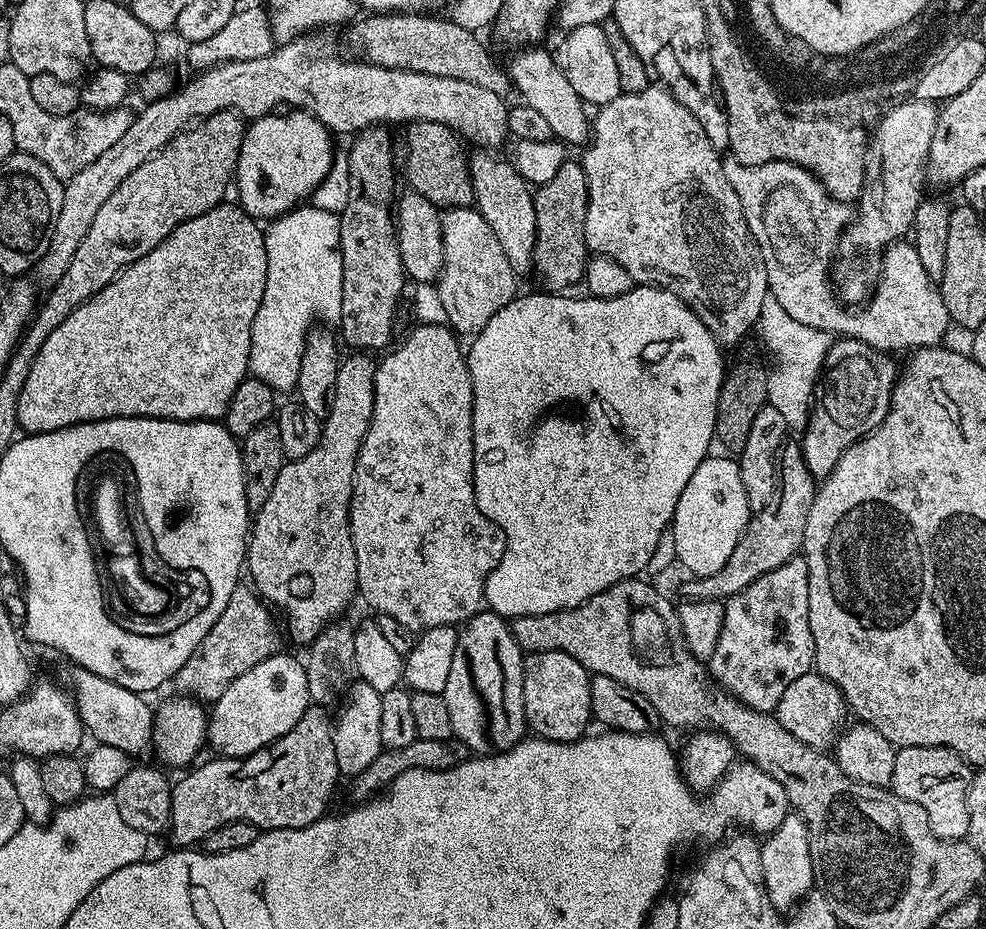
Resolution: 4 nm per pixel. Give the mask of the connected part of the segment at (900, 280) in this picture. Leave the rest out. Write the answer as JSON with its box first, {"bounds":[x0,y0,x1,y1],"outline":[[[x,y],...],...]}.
{"bounds":[862,242,950,354],"outline":[[[897,242],[884,250],[880,280],[862,311],[868,320],[884,320],[880,324],[880,336],[884,339],[883,347],[892,354],[903,348],[937,347],[950,329],[946,302],[942,302],[939,287],[926,274],[911,242]]]}

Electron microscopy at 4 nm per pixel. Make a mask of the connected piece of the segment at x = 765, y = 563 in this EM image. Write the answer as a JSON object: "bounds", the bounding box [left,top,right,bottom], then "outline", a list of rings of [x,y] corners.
{"bounds":[680,442,818,602],"outline":[[[788,442],[780,449],[776,478],[776,497],[761,512],[755,513],[749,519],[746,530],[742,538],[738,538],[738,546],[734,546],[734,554],[730,554],[726,566],[722,566],[722,570],[718,570],[718,574],[713,576],[688,578],[680,588],[681,597],[724,602],[750,586],[755,579],[777,570],[803,549],[806,518],[810,518],[810,506],[816,497],[818,484],[808,472],[804,450],[799,443]]]}

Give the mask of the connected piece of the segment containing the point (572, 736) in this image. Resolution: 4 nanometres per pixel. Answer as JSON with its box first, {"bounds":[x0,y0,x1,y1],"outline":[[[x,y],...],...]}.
{"bounds":[522,652,594,744],"outline":[[[534,652],[525,655],[522,674],[522,697],[526,722],[539,739],[570,744],[589,731],[594,717],[590,706],[592,676],[570,654]]]}

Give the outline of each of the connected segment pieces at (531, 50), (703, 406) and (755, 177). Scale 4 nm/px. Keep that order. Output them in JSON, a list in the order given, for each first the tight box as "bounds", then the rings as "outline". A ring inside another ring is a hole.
[{"bounds":[507,46,590,146],"outline":[[[528,46],[513,58],[512,64],[507,65],[510,84],[513,89],[520,91],[519,99],[525,104],[534,106],[538,114],[546,118],[553,137],[565,145],[580,144],[584,146],[590,140],[590,112],[584,99],[570,86],[566,74],[557,66],[553,53],[547,52],[544,46]]]},{"bounds":[466,286,726,618],"outline":[[[634,286],[626,294],[615,296],[614,298],[598,298],[597,296],[587,294],[581,294],[581,296],[572,296],[576,294],[549,294],[544,290],[539,291],[540,292],[532,292],[529,296],[524,296],[524,294],[517,295],[516,299],[510,301],[506,306],[502,306],[502,310],[498,310],[498,314],[494,314],[494,318],[490,318],[490,322],[486,322],[486,326],[482,326],[482,330],[471,337],[472,349],[469,347],[466,352],[468,369],[470,370],[470,378],[472,379],[474,494],[478,502],[478,510],[482,510],[482,514],[486,514],[488,521],[496,525],[496,527],[504,533],[504,539],[506,541],[504,553],[502,554],[502,562],[498,562],[498,566],[488,575],[488,580],[484,583],[484,604],[487,605],[491,611],[497,612],[498,615],[505,618],[525,616],[526,614],[550,614],[554,610],[573,608],[582,602],[586,602],[590,598],[594,598],[594,594],[598,594],[602,590],[614,586],[614,582],[639,577],[641,573],[643,573],[640,571],[645,571],[645,569],[648,568],[650,554],[654,554],[654,546],[658,546],[658,538],[662,538],[662,534],[669,531],[672,519],[674,518],[674,510],[678,506],[678,498],[682,498],[682,490],[686,490],[686,482],[690,482],[690,477],[694,475],[694,470],[698,470],[700,463],[710,455],[711,448],[708,447],[713,447],[716,434],[718,394],[720,393],[721,386],[724,384],[726,375],[724,356],[720,353],[723,352],[722,345],[712,337],[708,327],[694,314],[694,310],[690,305],[682,303],[675,294],[668,292],[665,288]],[[567,400],[573,400],[574,403],[581,404],[581,406],[584,407],[584,417],[582,417],[581,420],[571,420],[568,416],[548,416],[533,430],[532,437],[528,437],[528,431],[531,430],[532,423],[534,423],[543,412],[548,412],[555,404],[564,404]]]},{"bounds":[723,154,853,338],"outline":[[[730,154],[723,157],[723,162],[726,182],[734,186],[734,194],[738,194],[738,202],[742,202],[742,214],[746,214],[750,234],[764,257],[769,293],[781,304],[782,310],[786,310],[790,318],[802,322],[802,326],[814,326],[814,330],[839,334],[844,338],[851,337],[853,332],[852,320],[848,317],[849,309],[841,303],[834,291],[830,269],[840,235],[853,219],[853,209],[833,198],[817,176],[811,176],[797,164],[775,160],[762,166],[742,166],[742,162],[738,162]]]}]

